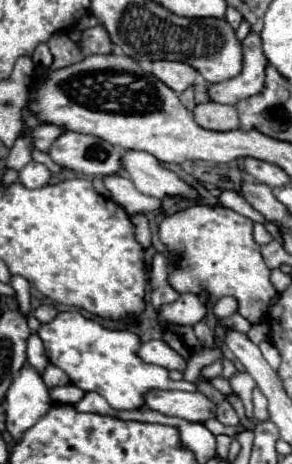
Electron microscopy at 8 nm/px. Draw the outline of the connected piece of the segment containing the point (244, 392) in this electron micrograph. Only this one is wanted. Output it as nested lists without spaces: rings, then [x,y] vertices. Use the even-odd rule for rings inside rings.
[[[235,373],[231,379],[231,389],[241,397],[243,405],[245,405],[245,415],[247,419],[253,419],[253,401],[251,401],[251,391],[255,387],[255,381],[247,375],[247,373]]]

